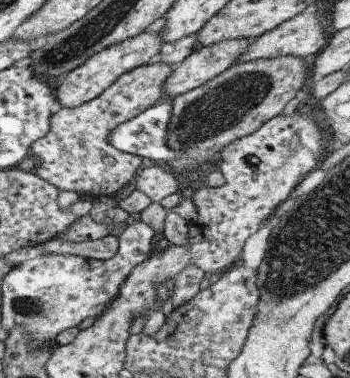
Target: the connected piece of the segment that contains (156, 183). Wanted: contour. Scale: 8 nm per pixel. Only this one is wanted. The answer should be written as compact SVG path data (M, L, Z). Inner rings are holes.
M162 164L139 170L134 179L137 190L149 196L152 202L159 202L178 190L178 181Z

